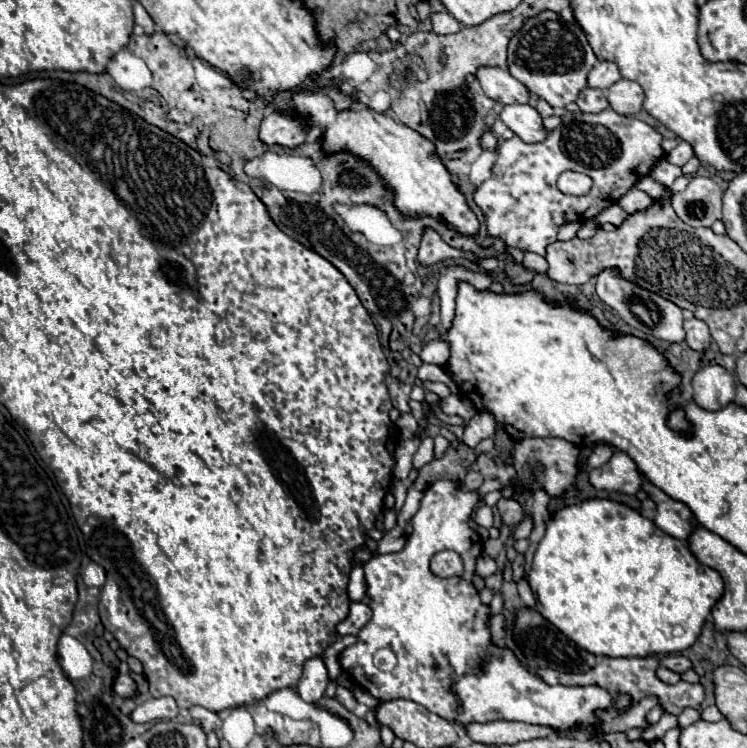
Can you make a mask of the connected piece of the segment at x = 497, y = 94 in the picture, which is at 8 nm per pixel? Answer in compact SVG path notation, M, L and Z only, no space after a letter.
M479 66L477 80L483 92L499 104L525 104L529 100L529 90L505 68Z

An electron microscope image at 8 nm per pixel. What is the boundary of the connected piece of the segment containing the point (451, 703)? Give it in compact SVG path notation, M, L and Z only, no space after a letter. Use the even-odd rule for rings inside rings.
M437 480L437 482L433 482L429 488L427 488L427 492L425 492L425 496L421 498L421 506L419 506L419 512L413 516L413 532L407 536L407 540L405 540L405 546L403 546L403 550L401 552L393 552L393 554L379 554L379 556L373 556L369 562L365 562L363 564L363 572L365 572L365 582L367 582L367 596L371 598L371 604L369 604L369 608L373 610L373 618L363 626L363 630L357 634L357 642L353 644L353 646L349 646L349 648L345 648L343 652L341 652L341 656L339 656L339 664L357 680L357 682L361 682L361 684L367 684L369 688L365 688L373 698L377 698L377 700L395 700L395 698L405 698L405 700L413 700L413 702L417 702L417 704L421 704L421 706L425 706L429 712L433 712L433 714L439 714L439 716L443 716L443 718L447 718L449 722L457 722L457 724L461 724L461 726L467 726L467 724L471 724L471 722L493 722L493 720L507 720L507 722L527 722L527 724L535 724L535 726L549 726L549 728L553 728L555 732L569 732L571 728L575 728L575 726L585 726L585 728L591 728L591 726L599 726L603 720L595 714L597 710L605 710L607 714L613 714L613 716L619 716L619 714L623 714L623 712L627 712L627 710L631 710L631 706L633 706L633 700L631 700L631 696L629 694L615 694L615 692L609 692L609 690L605 690L605 688L599 688L599 686L583 686L583 688L569 688L569 686L561 686L561 684L557 684L557 686L549 686L549 684L545 684L537 674L533 674L533 672L529 672L521 662L519 662L519 658L511 652L511 650L507 650L507 648L499 648L497 644L493 644L491 642L491 632L489 632L489 606L487 604L483 604L481 600L479 600L479 592L477 592L477 588L473 586L473 574L475 574L475 562L477 562L477 558L471 554L471 548L473 548L473 536L479 536L467 522L469 522L469 516L471 516L471 512L473 512L473 508L479 504L479 500L481 500L481 496L479 496L479 492L477 490L473 490L473 492L465 492L455 480ZM441 550L455 550L459 556L461 556L461 560L463 560L463 566L465 566L465 570L463 570L463 574L461 576L451 576L451 578L439 578L437 574L433 574L431 572L431 568L429 568L429 562L431 562L431 558L437 554L437 552L441 552ZM383 646L389 646L395 654L397 654L397 666L395 666L395 670L393 672L381 672L381 670L377 670L377 668L373 668L373 654L375 654L375 650L377 648L383 648Z

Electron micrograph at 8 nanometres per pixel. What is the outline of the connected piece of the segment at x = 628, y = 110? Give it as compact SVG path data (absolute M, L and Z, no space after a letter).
M619 80L607 90L607 100L617 114L635 116L643 106L643 88L631 80Z

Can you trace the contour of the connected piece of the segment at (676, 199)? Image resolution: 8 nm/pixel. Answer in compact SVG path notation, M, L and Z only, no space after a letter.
M693 176L683 192L673 194L671 204L685 224L697 228L721 220L721 198L721 186L713 178Z

